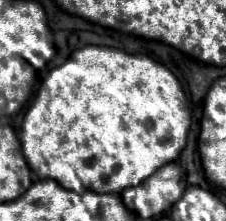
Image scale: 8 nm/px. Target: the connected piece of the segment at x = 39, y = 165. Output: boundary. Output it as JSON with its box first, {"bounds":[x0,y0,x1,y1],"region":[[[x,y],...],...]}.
{"bounds":[21,45,191,193],"region":[[[87,45],[81,49],[75,49],[71,53],[71,57],[67,59],[67,63],[63,63],[61,67],[55,67],[53,71],[49,71],[49,75],[43,79],[37,97],[33,101],[33,105],[29,107],[25,119],[23,119],[23,127],[21,127],[21,147],[23,147],[23,155],[27,159],[27,165],[33,169],[33,173],[39,179],[53,179],[59,185],[63,185],[65,189],[71,191],[97,191],[97,193],[121,193],[127,187],[139,185],[141,181],[145,181],[145,177],[153,175],[161,165],[175,161],[179,157],[179,153],[185,147],[185,139],[187,139],[187,131],[191,125],[191,113],[187,107],[187,97],[177,81],[177,77],[161,63],[153,61],[147,55],[129,55],[121,49],[113,49],[113,47],[99,47],[99,45]]]}

